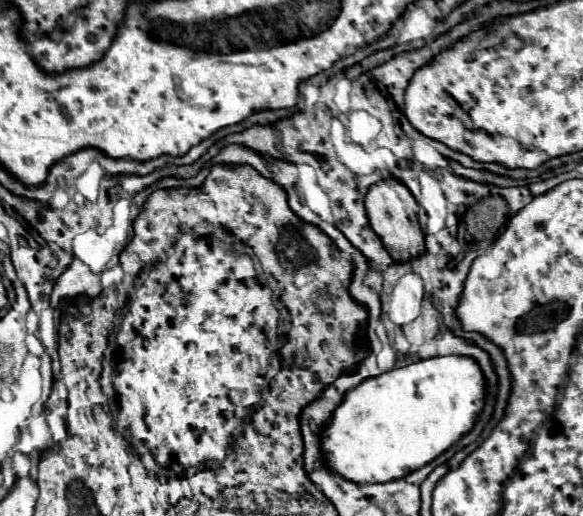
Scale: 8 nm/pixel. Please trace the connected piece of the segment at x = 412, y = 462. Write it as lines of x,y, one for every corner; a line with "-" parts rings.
444,355
444,357
430,357
430,359
422,359
422,361
416,361
412,365
406,365
406,367
400,367
400,369
392,369
388,373
382,373
378,377
370,377
366,379
364,383
360,383
358,387
354,387
352,391
348,391
348,395
344,397
342,405
334,411
330,423
324,427
322,431
322,449
324,449
324,455
326,455
326,461
328,461
328,467
334,471
334,473
340,473
344,479
350,479
354,483
386,483
386,481
394,481
394,479
400,479
424,465
428,465
430,461
434,461
440,453
444,453
448,447
452,447
462,435
466,435
468,431
472,431
474,423
476,423
476,417
478,413
484,409
484,397
486,397
486,379
484,379
484,373
480,369
480,365
476,363
476,359
472,357
466,357
466,355

